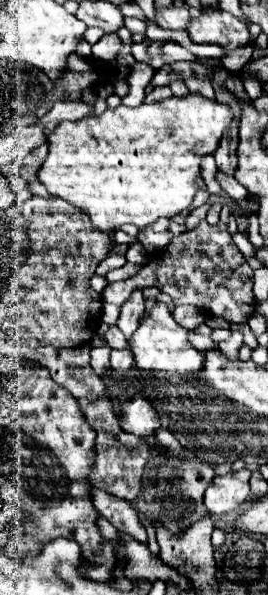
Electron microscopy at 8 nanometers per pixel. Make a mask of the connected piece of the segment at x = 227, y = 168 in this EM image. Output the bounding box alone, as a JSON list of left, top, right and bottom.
[214,122,238,174]

